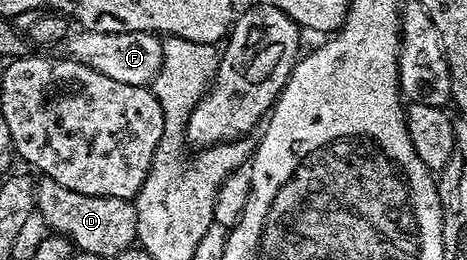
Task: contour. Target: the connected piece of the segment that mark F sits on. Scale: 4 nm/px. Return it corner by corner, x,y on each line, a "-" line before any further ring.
79,28
62,41
60,49
71,61
84,63
84,67
92,67
92,71
100,71
100,75
116,79
116,83
149,86
156,79
162,66
162,42
156,33
144,31
105,33

